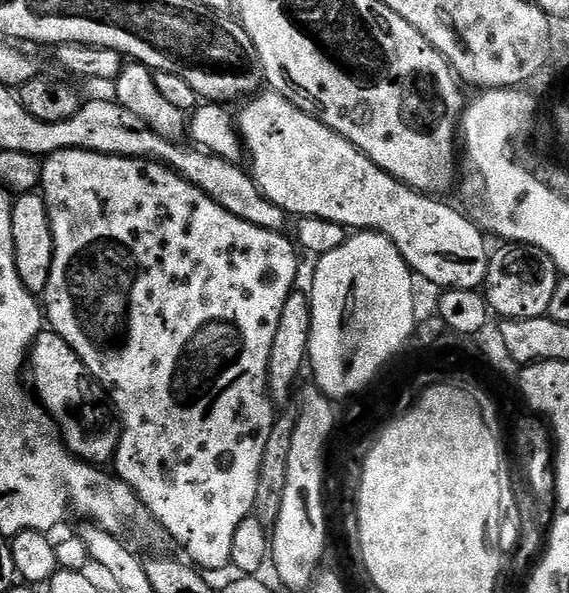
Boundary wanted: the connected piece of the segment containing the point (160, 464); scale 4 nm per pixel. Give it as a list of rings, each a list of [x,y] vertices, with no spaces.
[[[66,149],[65,151],[50,153],[42,162],[41,192],[47,204],[47,214],[49,215],[49,223],[53,231],[53,243],[55,244],[53,267],[49,271],[49,283],[41,295],[41,304],[45,310],[45,317],[49,322],[50,328],[57,335],[61,335],[61,339],[65,339],[65,343],[69,343],[69,347],[73,347],[73,351],[77,351],[81,363],[85,363],[85,367],[91,372],[92,377],[107,390],[111,398],[111,403],[115,407],[117,420],[121,428],[119,430],[119,442],[117,443],[117,451],[115,452],[113,462],[114,476],[124,481],[138,495],[139,502],[151,512],[152,522],[156,526],[160,525],[188,553],[186,556],[200,570],[208,571],[207,569],[228,568],[231,565],[231,556],[233,555],[233,535],[237,535],[237,527],[241,527],[241,523],[246,517],[252,516],[255,512],[257,485],[261,472],[261,459],[265,452],[266,437],[269,435],[277,416],[276,406],[273,404],[271,394],[267,388],[269,351],[273,347],[273,335],[277,335],[277,323],[281,323],[281,310],[285,308],[285,299],[289,299],[289,295],[296,288],[295,276],[299,273],[300,254],[297,252],[296,246],[293,244],[290,236],[284,235],[282,232],[274,233],[268,229],[253,227],[253,223],[245,223],[245,219],[237,219],[237,215],[229,215],[229,211],[225,211],[225,207],[221,207],[216,201],[209,199],[209,195],[205,195],[193,183],[186,181],[180,173],[175,172],[173,169],[168,169],[166,165],[158,161],[150,159],[110,157],[107,153],[94,153],[93,151],[85,151],[84,149]]]

